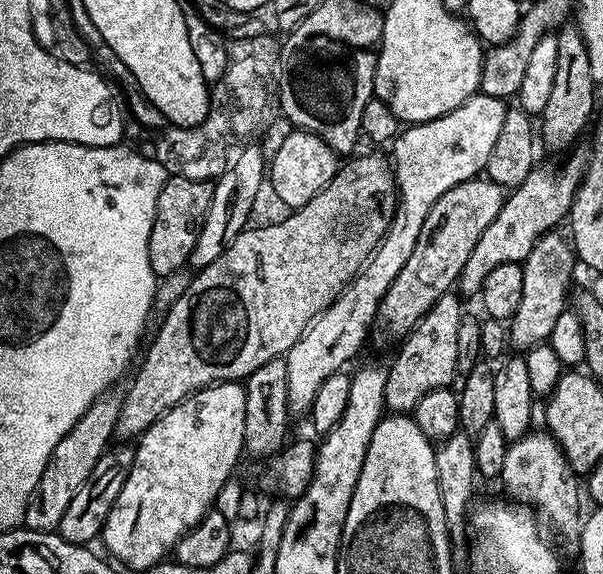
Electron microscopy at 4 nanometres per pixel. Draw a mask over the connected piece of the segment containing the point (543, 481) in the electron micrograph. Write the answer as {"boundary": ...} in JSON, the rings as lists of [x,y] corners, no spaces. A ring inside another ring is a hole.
{"boundary":[[[529,432],[516,442],[511,443],[506,452],[506,467],[512,470],[512,479],[508,482],[509,499],[515,500],[517,503],[531,506],[533,511],[545,523],[549,522],[566,541],[575,543],[579,539],[582,529],[582,513],[580,514],[580,492],[582,496],[582,486],[578,483],[578,475],[572,471],[570,464],[566,460],[566,456],[562,452],[562,448],[552,438],[551,434],[541,432]]]}

